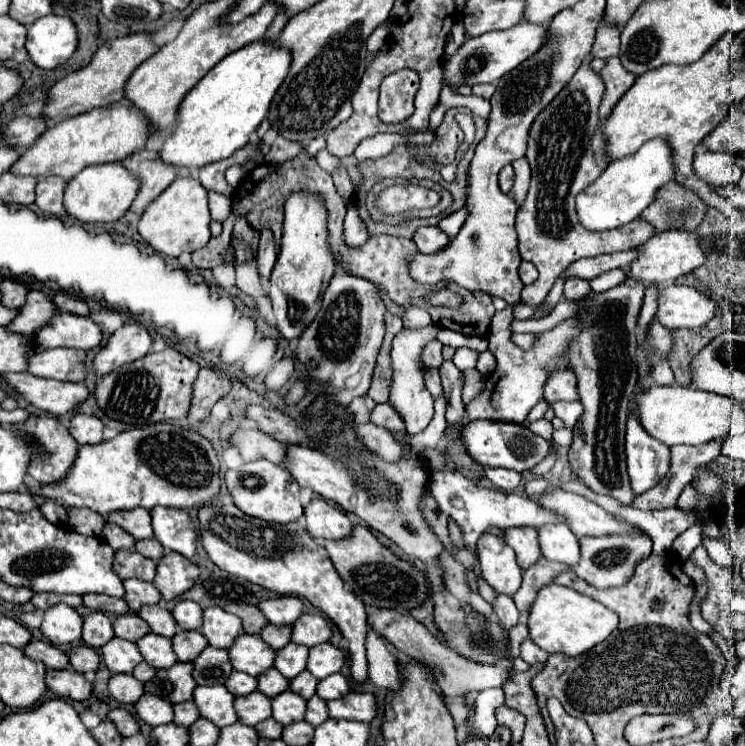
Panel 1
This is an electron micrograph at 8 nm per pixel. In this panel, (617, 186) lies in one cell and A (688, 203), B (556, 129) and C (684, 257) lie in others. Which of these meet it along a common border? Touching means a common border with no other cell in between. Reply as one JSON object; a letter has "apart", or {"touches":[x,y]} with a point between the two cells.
{"A":{"touches":[656,196]},"B":{"touches":[597,230]},"C":"apart"}

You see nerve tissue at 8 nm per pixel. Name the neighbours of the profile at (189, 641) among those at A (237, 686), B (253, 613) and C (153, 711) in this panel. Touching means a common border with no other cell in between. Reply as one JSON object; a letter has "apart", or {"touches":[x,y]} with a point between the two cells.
{"A":"apart","B":"apart","C":"apart"}

